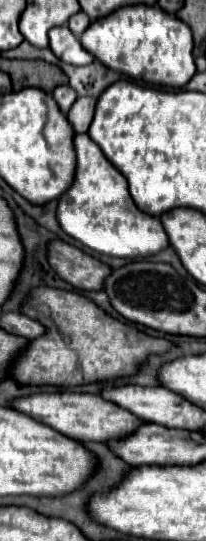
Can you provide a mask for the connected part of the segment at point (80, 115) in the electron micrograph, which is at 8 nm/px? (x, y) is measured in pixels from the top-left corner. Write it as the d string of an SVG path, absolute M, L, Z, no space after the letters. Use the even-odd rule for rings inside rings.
M77 98L75 104L71 106L71 110L67 112L67 120L71 122L75 134L81 134L81 132L87 132L89 124L91 124L91 118L93 118L93 112L95 112L95 98Z

